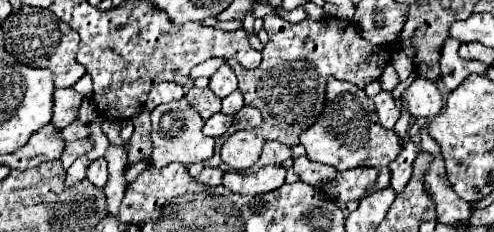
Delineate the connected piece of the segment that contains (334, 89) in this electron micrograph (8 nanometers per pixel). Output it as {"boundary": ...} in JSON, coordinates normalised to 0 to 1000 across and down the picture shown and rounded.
{"boundary":[[[664,336],[656,474],[648,509],[607,578],[607,621],[632,698],[668,707],[688,741],[721,716],[785,716],[814,647],[806,578],[765,534],[757,431],[741,414],[737,379],[680,336]]]}

